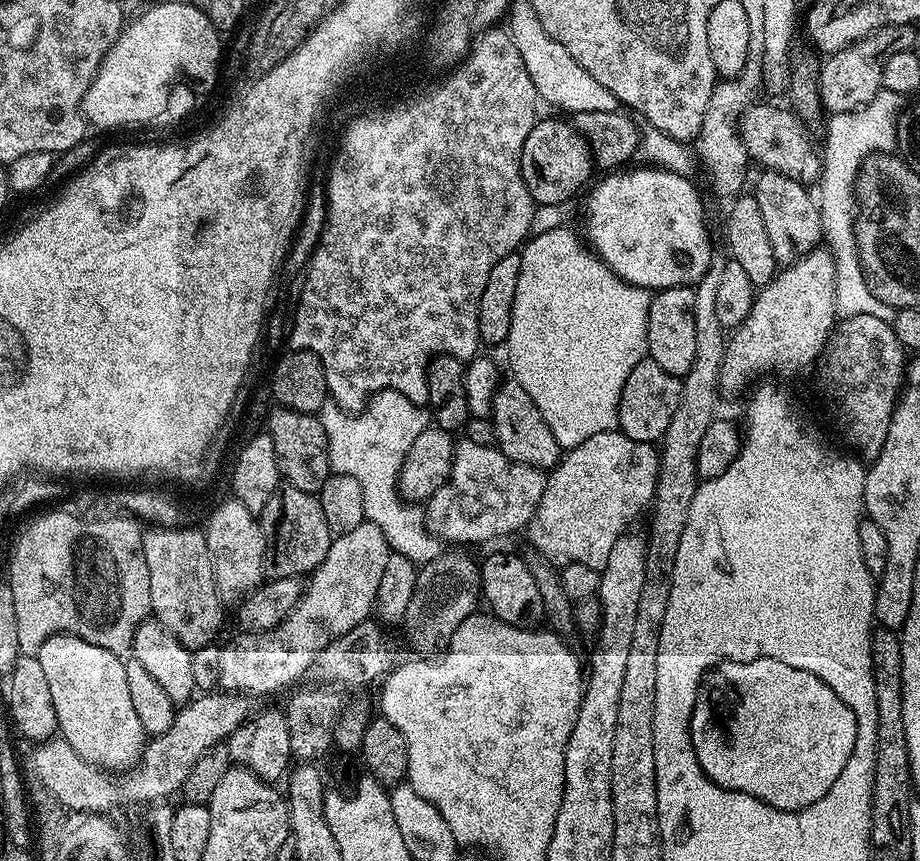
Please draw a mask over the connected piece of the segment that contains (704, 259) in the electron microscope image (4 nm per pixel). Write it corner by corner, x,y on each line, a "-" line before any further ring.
635,167
609,171
605,180
597,179
591,185
592,193
584,208
583,235
587,243
621,280
638,288
696,285
714,255
699,190
687,175
659,167

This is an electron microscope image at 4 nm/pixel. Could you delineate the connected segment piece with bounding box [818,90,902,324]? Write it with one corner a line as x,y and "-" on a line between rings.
881,90
873,100
864,107
854,110
853,112
837,112
835,113
834,120
836,124
832,124
824,132
824,144
822,140
822,167
820,170
820,178
818,181
818,203
820,205
820,230
822,233
823,243
826,245
828,253
834,258
834,298
836,299
836,310
841,317
847,318
850,316
857,316
858,314
868,314
870,318
882,318
882,322
891,324
893,308
886,306
882,302
878,302
878,298
874,298
874,294
870,294
870,286
866,286
866,278
864,277
864,271
860,265
860,259
858,258
858,246
856,245
856,175
860,172
860,166
864,161
865,156
871,156
873,154
888,154
895,149
896,146
896,118
902,111
902,98
897,92
886,92

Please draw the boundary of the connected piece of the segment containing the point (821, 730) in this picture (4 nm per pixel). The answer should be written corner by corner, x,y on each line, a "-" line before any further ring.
758,658
748,663
724,661
709,669
705,673
704,679
701,680
700,692
691,714
690,730
692,749
695,752
695,757
698,758
700,769
716,785
720,788
730,789
732,792
750,794
783,812
800,812
813,805
814,802
820,801
841,774
857,742
857,719
854,718
854,712
838,698
834,690
831,690
830,686
827,686
826,682
822,682
816,674
789,666
786,662
778,662
778,658

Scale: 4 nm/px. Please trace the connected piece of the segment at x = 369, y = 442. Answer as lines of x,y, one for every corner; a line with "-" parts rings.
329,402
320,409
318,415
326,430
331,471
337,476
349,476
362,482
362,490
366,490
362,492
364,519
374,522
374,526
386,534
391,551
410,558
418,566
431,564
442,554
441,541
429,532
424,522
424,508
402,499
398,487
400,476
394,476
402,470
402,462
412,445
412,436
406,434
401,440
392,440
396,436
391,428
392,416
376,403
369,403
359,414
344,411
335,402

